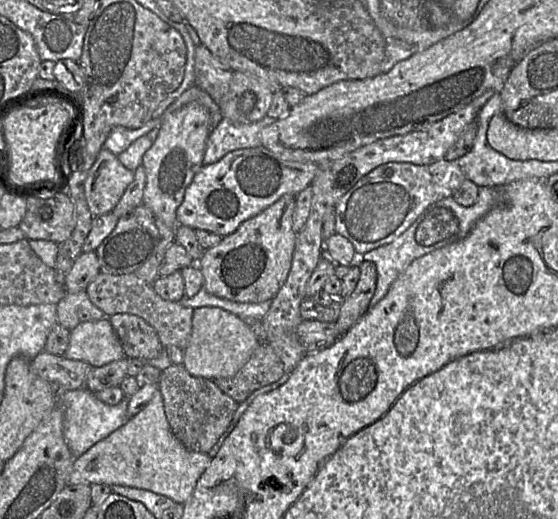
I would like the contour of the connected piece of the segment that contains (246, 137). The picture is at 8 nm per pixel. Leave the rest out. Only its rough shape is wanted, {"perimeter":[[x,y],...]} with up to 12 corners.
{"perimeter":[[222,118],[210,131],[203,164],[238,149],[261,146],[261,131],[276,120],[254,123]]}

